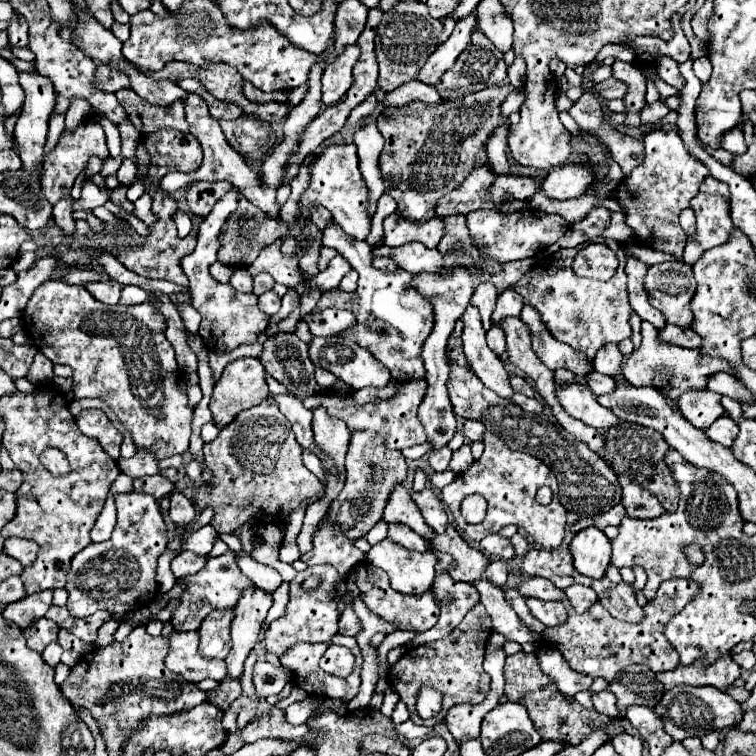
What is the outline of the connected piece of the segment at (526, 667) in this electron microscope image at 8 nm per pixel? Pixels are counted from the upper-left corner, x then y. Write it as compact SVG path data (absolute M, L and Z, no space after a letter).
M518 652L518 654L506 656L504 678L506 678L506 688L504 688L506 698L510 702L520 702L526 706L526 710L544 742L562 742L564 746L574 746L574 744L580 744L594 730L604 730L608 734L608 742L614 736L624 734L624 728L618 718L608 718L606 714L600 714L594 708L588 710L588 708L580 706L576 700L566 700L558 692L554 682L540 670L540 662L534 652L530 652L530 654Z

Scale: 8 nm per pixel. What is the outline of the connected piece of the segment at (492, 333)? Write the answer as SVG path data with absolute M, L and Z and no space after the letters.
M492 326L488 332L486 332L486 338L488 338L488 346L490 350L500 356L504 350L506 350L506 338L504 338L504 330L498 328L498 326Z

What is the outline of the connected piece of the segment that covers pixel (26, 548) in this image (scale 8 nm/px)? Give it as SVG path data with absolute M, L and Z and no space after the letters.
M8 538L4 542L4 552L12 558L16 558L22 566L30 566L34 562L34 556L38 552L38 546L30 540L22 540L22 538Z

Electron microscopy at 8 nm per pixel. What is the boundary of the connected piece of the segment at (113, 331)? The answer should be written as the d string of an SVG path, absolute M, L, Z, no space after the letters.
M48 280L46 284L42 284L42 288L36 288L34 296L28 300L26 308L24 308L24 314L22 314L22 322L24 322L24 328L26 328L26 334L30 336L32 344L52 362L52 364L68 364L72 370L74 370L74 380L72 380L72 390L76 394L76 398L102 398L110 404L110 408L116 412L116 416L122 420L122 424L132 432L132 438L136 442L138 448L146 448L150 450L152 454L156 454L158 460L162 458L170 458L174 454L184 454L190 446L190 434L192 434L192 416L194 416L194 406L190 406L188 402L188 394L186 390L180 390L176 384L182 380L182 370L176 362L176 354L174 354L174 348L172 344L166 340L164 336L164 330L166 330L166 318L154 310L154 306L150 302L144 302L144 304L138 304L138 306L122 306L122 304L116 304L116 306L106 306L98 300L94 300L94 296L90 296L90 292L82 286L82 284L64 284L62 280Z

